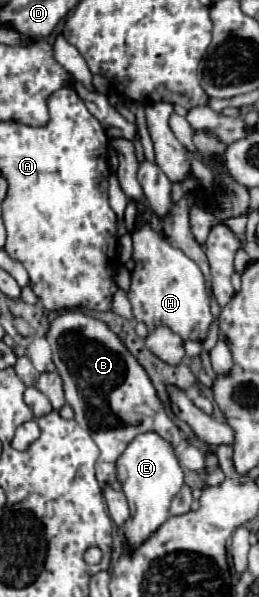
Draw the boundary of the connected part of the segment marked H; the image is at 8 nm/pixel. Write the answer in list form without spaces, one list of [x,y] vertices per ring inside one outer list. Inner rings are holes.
[[[143,223],[133,231],[133,261],[135,269],[131,273],[131,289],[127,293],[133,305],[133,317],[145,323],[149,331],[163,325],[173,329],[173,333],[185,341],[203,341],[213,315],[201,269],[183,251],[171,247],[149,223]]]

